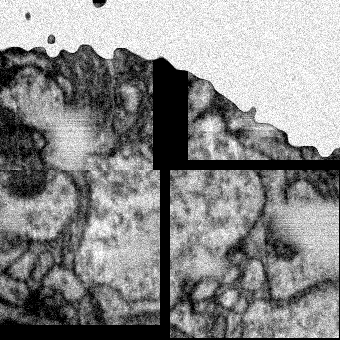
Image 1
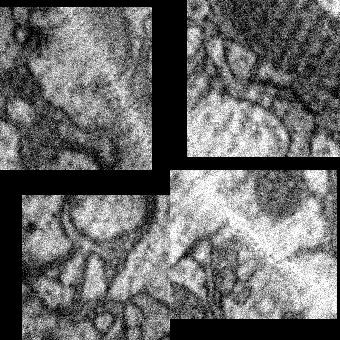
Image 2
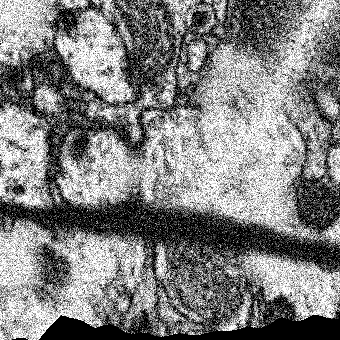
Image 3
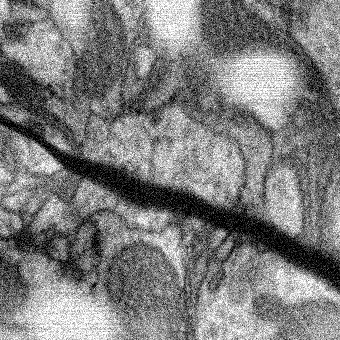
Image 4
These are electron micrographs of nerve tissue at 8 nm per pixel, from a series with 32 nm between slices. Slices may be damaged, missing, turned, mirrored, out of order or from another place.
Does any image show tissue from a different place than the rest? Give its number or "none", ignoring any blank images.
none

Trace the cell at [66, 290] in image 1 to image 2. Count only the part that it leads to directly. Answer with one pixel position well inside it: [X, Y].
[94, 287]

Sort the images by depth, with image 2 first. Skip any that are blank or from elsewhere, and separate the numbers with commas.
2, 3, 4, 1

